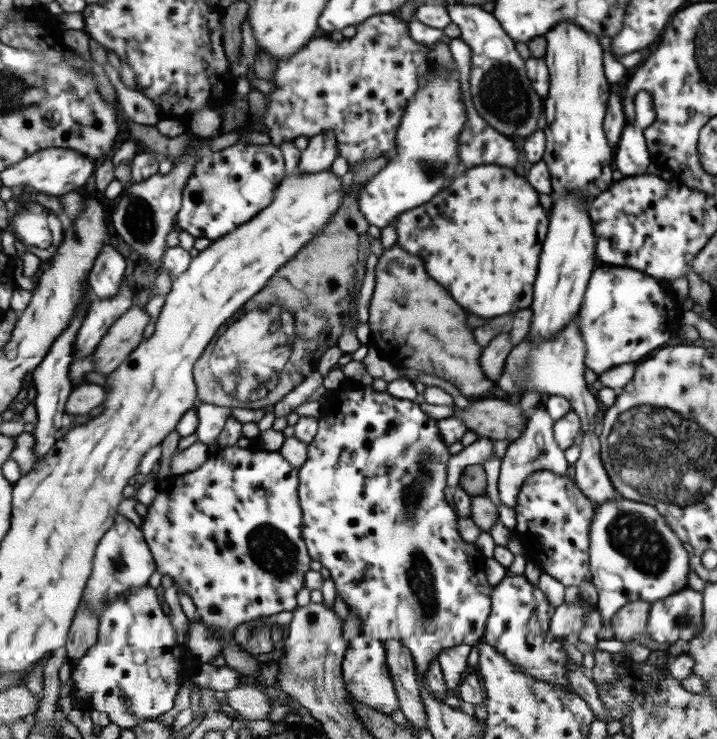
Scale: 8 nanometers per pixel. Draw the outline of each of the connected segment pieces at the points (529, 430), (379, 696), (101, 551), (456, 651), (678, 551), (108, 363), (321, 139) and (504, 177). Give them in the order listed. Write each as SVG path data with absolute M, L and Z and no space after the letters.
M541 404L529 414L523 434L519 436L519 439L508 445L506 454L502 458L499 490L497 491L499 499L502 504L514 510L517 508L519 492L521 492L523 484L525 484L531 474L535 474L539 470L549 470L550 472L555 472L555 474L565 476L569 472L569 466L569 462L565 458L565 451L555 440L553 417Z
M363 634L349 639L348 649L343 661L344 681L346 688L355 700L372 706L375 710L391 716L400 709L400 698L393 680L392 671L384 642L377 637L367 637Z
M117 513L111 531L97 544L94 569L84 590L85 603L91 605L93 613L101 618L107 604L123 597L127 590L135 590L149 584L149 578L158 570L156 560L149 548L142 528L129 524L128 519Z
M462 644L440 652L439 660L444 671L448 690L456 693L463 682L463 678L472 670L467 658L471 654L471 646Z
M624 497L613 502L597 505L595 522L591 530L590 566L592 567L592 584L598 591L598 608L601 611L605 628L612 628L612 618L631 602L647 602L649 604L662 601L666 597L679 593L685 588L687 572L687 553L681 546L680 538L673 534L661 514L649 504L633 502Z
M133 306L118 318L93 354L96 360L99 360L96 362L96 372L108 375L117 370L143 342L143 334L147 324L151 322L151 317L146 307L141 309Z
M332 131L310 137L310 143L302 152L298 170L311 174L332 168L335 159L340 156L337 137Z
M477 166L477 168L467 170L461 178L455 178L453 186L445 188L441 194L437 194L437 198L400 214L396 220L397 243L405 250L423 259L428 273L437 282L443 284L447 290L453 290L453 298L457 298L457 302L461 302L461 306L465 306L473 314L479 314L479 316L489 319L509 314L509 312L515 313L517 310L523 310L523 308L531 308L531 304L533 304L533 284L535 284L535 278L537 278L537 272L539 272L539 260L541 260L543 244L545 244L545 238L547 238L549 220L551 218L549 218L545 208L541 206L537 190L523 176L519 176L513 168L507 168L507 166Z

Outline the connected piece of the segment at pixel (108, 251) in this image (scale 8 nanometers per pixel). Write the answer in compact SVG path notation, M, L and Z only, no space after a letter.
M113 245L104 246L89 275L93 294L98 298L111 298L119 294L127 272L127 261L125 255L119 254Z

